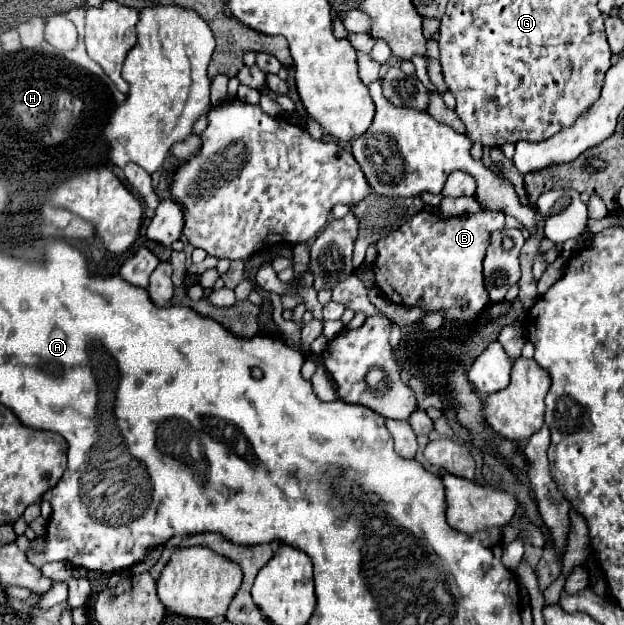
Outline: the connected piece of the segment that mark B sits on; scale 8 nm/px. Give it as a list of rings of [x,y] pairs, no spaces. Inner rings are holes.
[[[484,210],[478,214],[462,214],[450,220],[438,220],[430,212],[418,212],[408,220],[404,226],[400,226],[396,232],[390,232],[386,238],[376,242],[378,256],[374,260],[374,276],[376,286],[384,292],[388,300],[394,304],[406,306],[406,308],[422,308],[428,314],[430,312],[442,312],[444,314],[444,326],[472,326],[474,320],[482,314],[482,310],[490,304],[488,292],[484,288],[484,276],[482,276],[482,260],[484,252],[490,244],[490,236],[496,230],[504,228],[504,212],[492,212]]]

